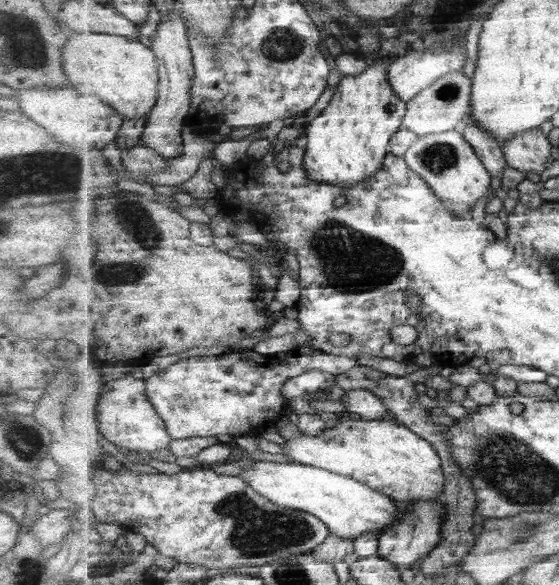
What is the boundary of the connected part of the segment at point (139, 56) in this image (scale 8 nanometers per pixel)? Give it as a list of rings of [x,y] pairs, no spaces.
[[[97,32],[67,36],[61,46],[61,68],[69,86],[80,94],[93,94],[115,108],[124,119],[143,117],[159,101],[160,77],[154,50],[135,38]]]

